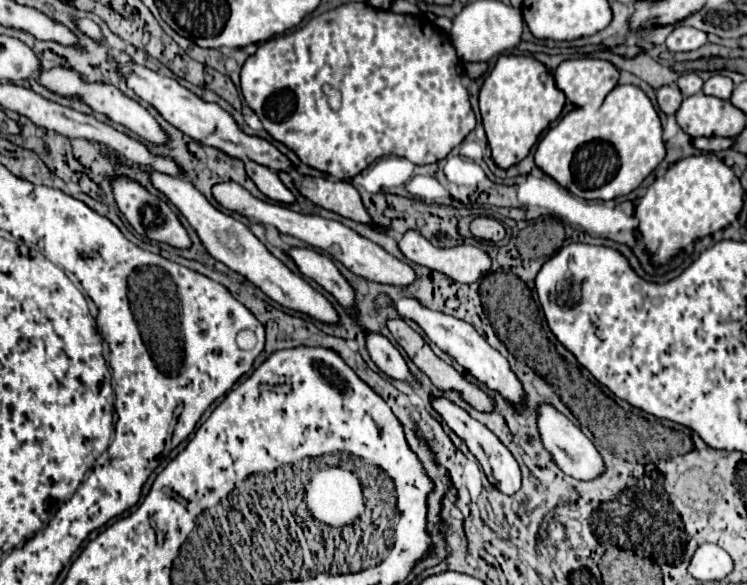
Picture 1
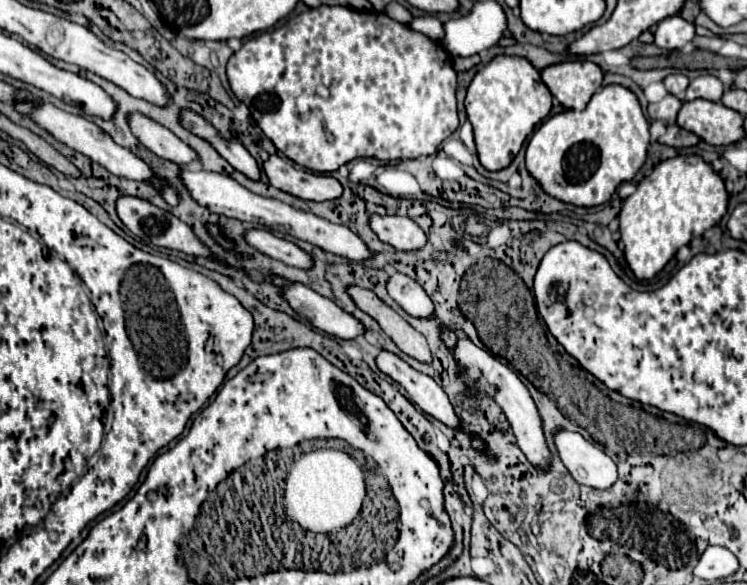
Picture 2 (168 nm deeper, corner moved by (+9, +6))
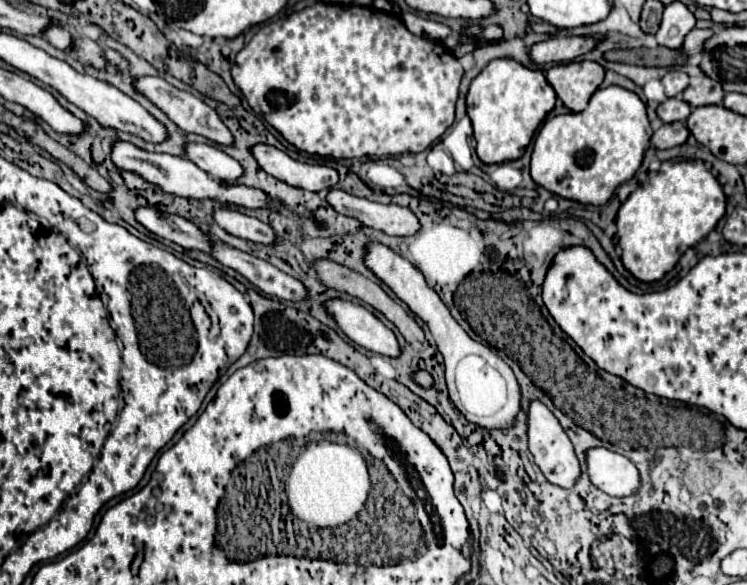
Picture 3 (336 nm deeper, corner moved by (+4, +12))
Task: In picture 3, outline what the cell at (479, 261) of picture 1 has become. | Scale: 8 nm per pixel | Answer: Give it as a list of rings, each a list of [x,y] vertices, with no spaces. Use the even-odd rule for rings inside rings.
[[[330,188],[326,200],[336,212],[356,218],[364,226],[382,230],[388,236],[412,236],[420,230],[420,222],[414,212],[404,206],[372,202],[366,198],[352,196],[338,188]]]

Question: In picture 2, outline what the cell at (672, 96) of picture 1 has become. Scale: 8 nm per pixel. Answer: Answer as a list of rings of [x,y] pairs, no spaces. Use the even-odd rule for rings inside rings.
[[[667,94],[661,102],[655,102],[655,104],[649,104],[647,112],[653,120],[667,120],[667,122],[675,122],[675,116],[681,108],[681,100],[673,94]]]

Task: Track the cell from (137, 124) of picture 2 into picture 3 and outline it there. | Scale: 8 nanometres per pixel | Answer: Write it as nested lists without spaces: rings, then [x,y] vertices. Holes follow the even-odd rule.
[[[188,144],[186,146],[188,160],[192,160],[198,168],[208,172],[212,178],[220,178],[226,182],[234,182],[244,174],[244,168],[220,148],[208,144]]]

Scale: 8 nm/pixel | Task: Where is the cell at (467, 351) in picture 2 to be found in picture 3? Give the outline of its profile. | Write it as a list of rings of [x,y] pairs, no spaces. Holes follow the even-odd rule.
[[[532,400],[530,410],[528,410],[528,444],[530,444],[530,452],[536,460],[536,464],[540,466],[542,474],[552,484],[556,484],[560,488],[572,488],[578,482],[580,462],[574,454],[574,446],[572,446],[568,434],[562,430],[556,416],[538,400]]]

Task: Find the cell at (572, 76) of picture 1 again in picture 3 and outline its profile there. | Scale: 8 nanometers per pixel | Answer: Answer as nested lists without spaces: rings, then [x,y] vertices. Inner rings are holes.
[[[590,60],[558,64],[546,72],[546,80],[568,110],[582,112],[602,84],[604,68]]]

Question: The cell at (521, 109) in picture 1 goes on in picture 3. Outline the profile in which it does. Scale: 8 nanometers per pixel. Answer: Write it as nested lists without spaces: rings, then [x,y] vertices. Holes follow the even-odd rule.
[[[512,58],[492,60],[470,84],[466,96],[468,116],[474,128],[476,154],[484,164],[518,160],[530,144],[534,132],[554,108],[556,92],[540,70],[530,70]]]

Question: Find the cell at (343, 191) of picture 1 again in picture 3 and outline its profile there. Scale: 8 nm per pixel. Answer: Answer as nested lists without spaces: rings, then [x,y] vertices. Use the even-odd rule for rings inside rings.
[[[254,144],[252,156],[256,158],[256,162],[264,172],[302,190],[312,190],[312,192],[330,190],[338,182],[338,172],[334,168],[298,162],[268,144]]]

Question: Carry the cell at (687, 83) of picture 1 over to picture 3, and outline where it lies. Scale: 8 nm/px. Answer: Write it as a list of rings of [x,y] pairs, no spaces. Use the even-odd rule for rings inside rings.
[[[670,70],[664,78],[662,78],[662,84],[664,84],[664,92],[668,98],[672,96],[678,96],[684,92],[684,88],[688,86],[688,76],[680,70]]]

